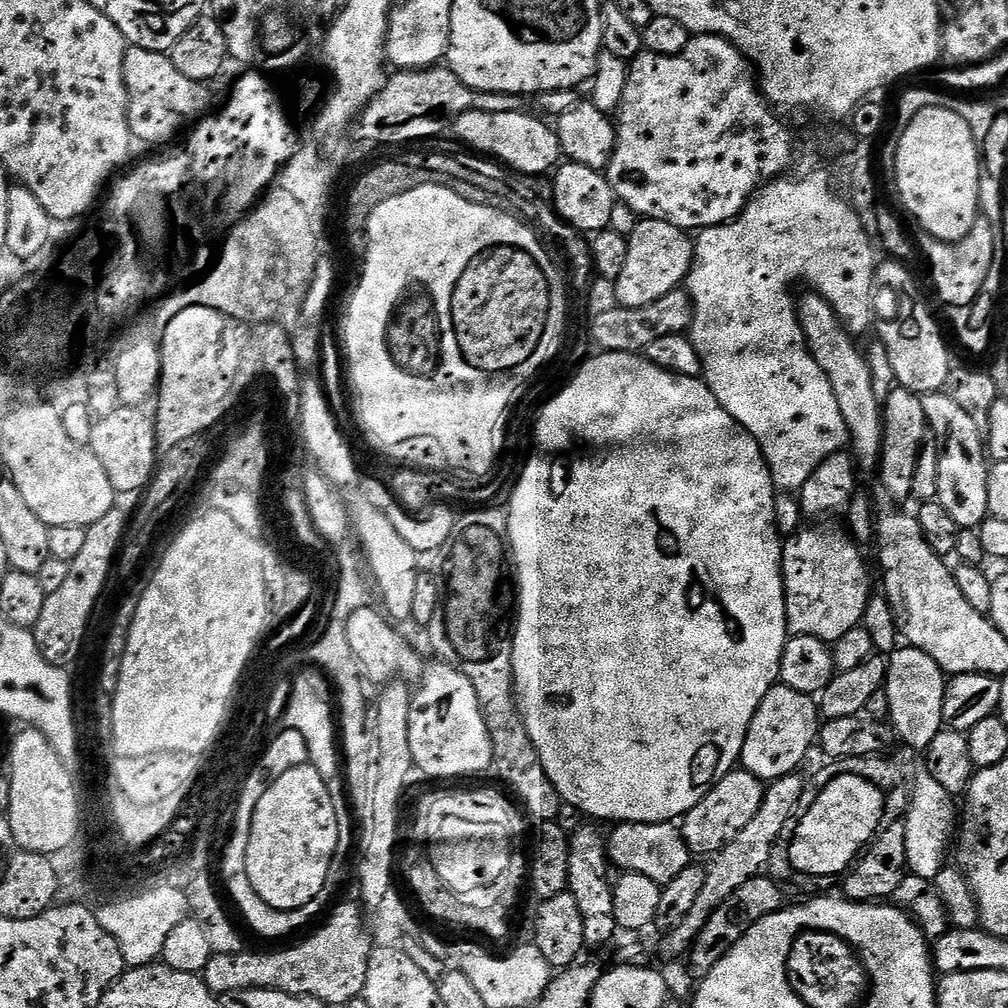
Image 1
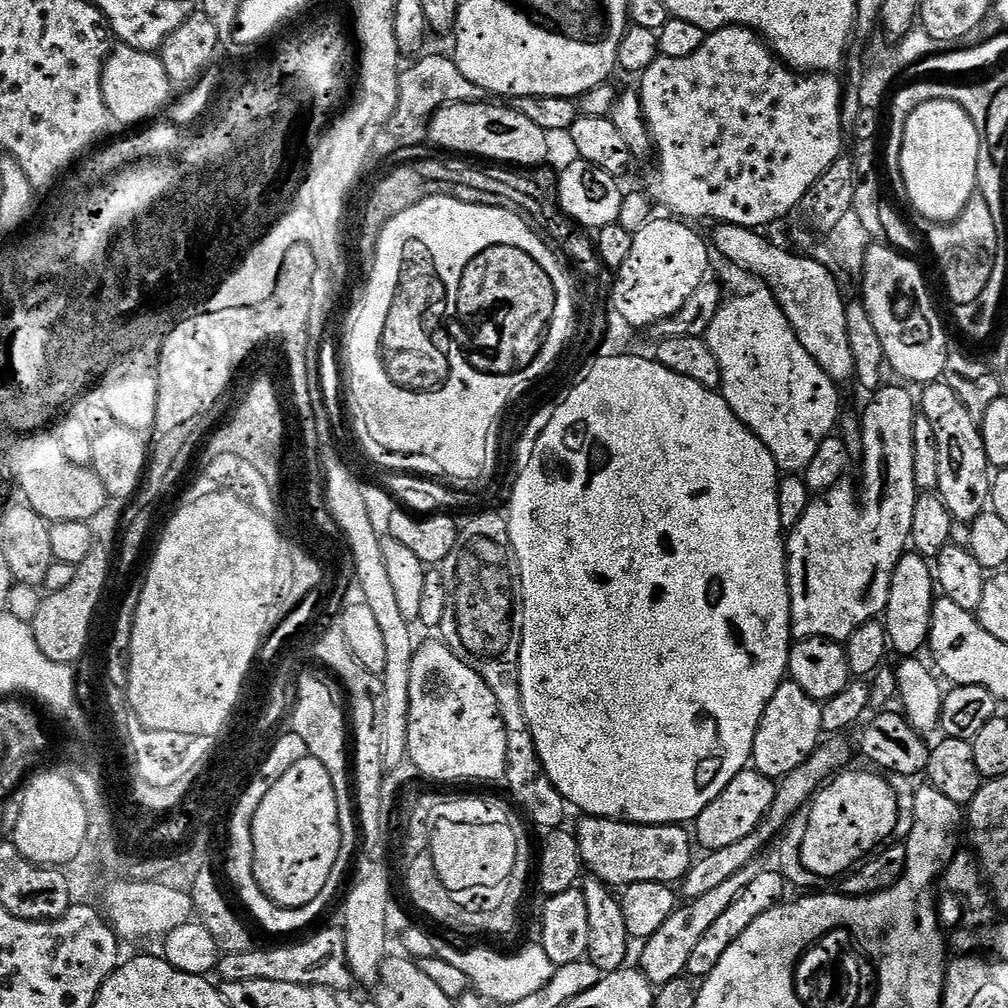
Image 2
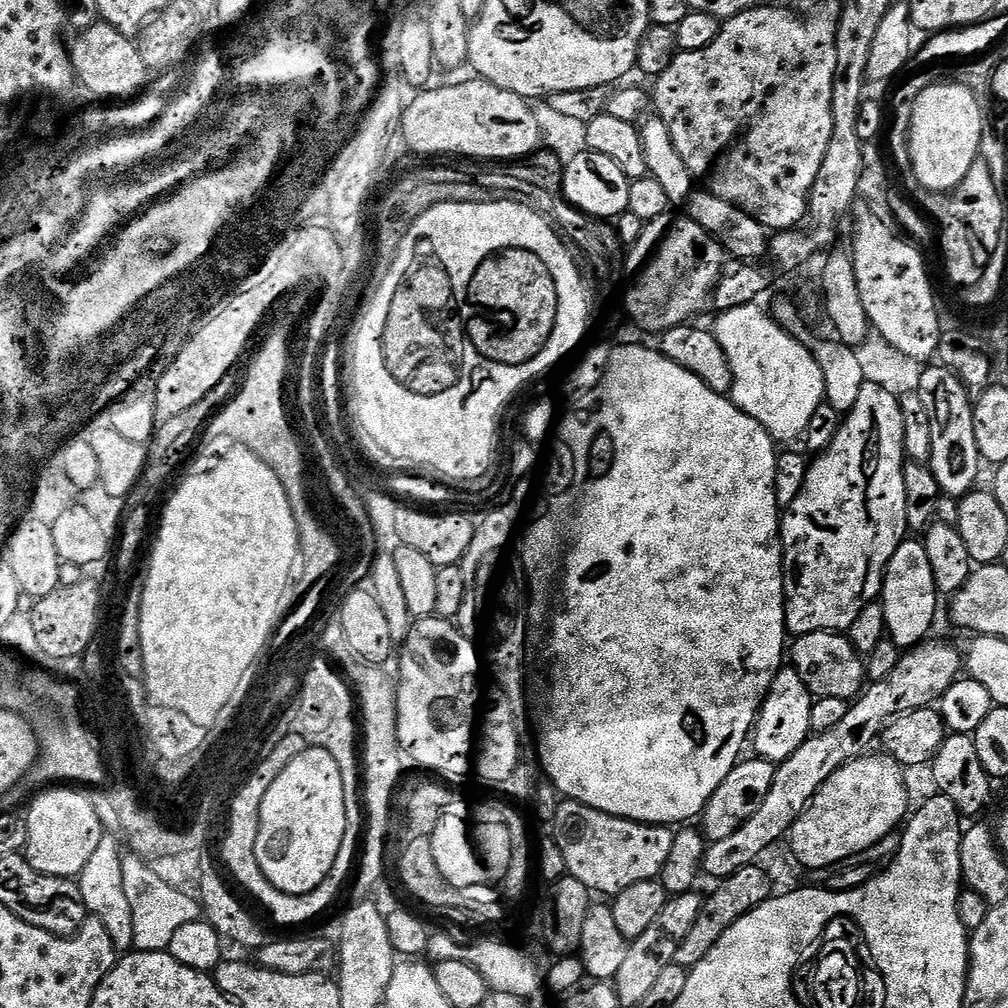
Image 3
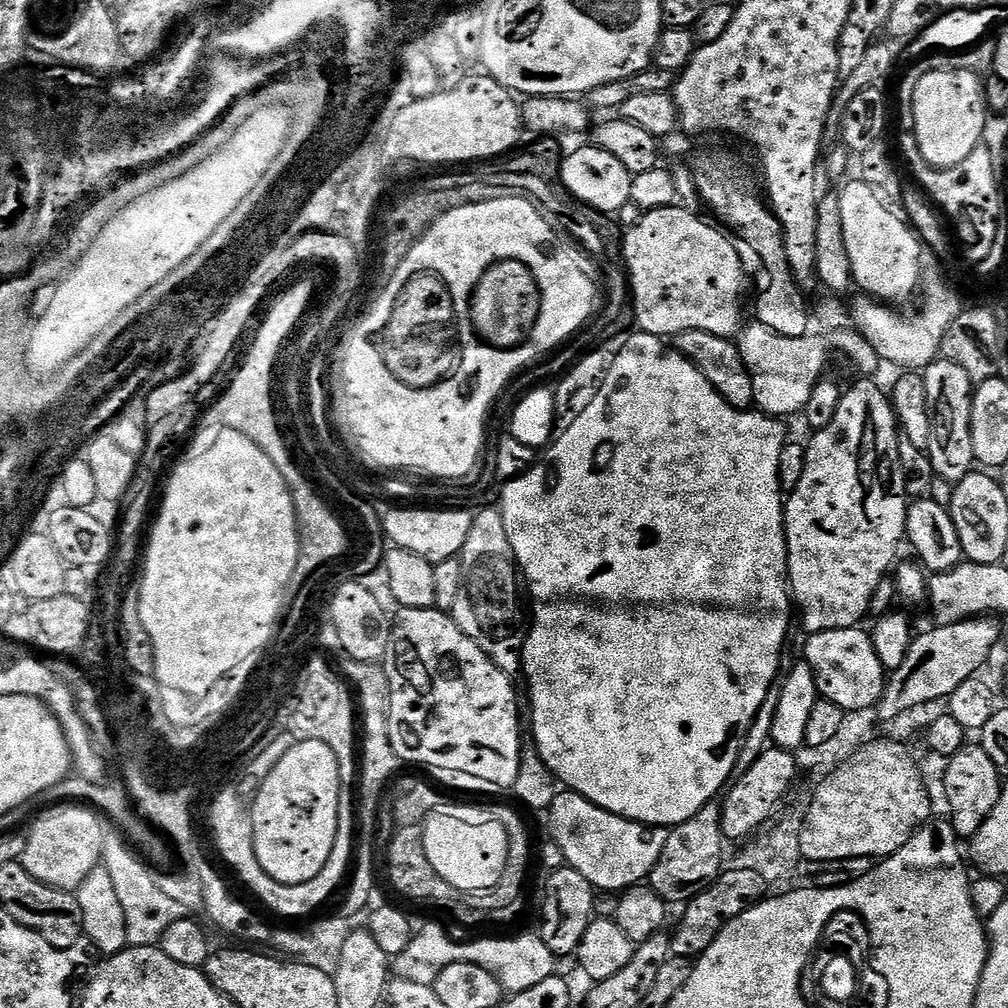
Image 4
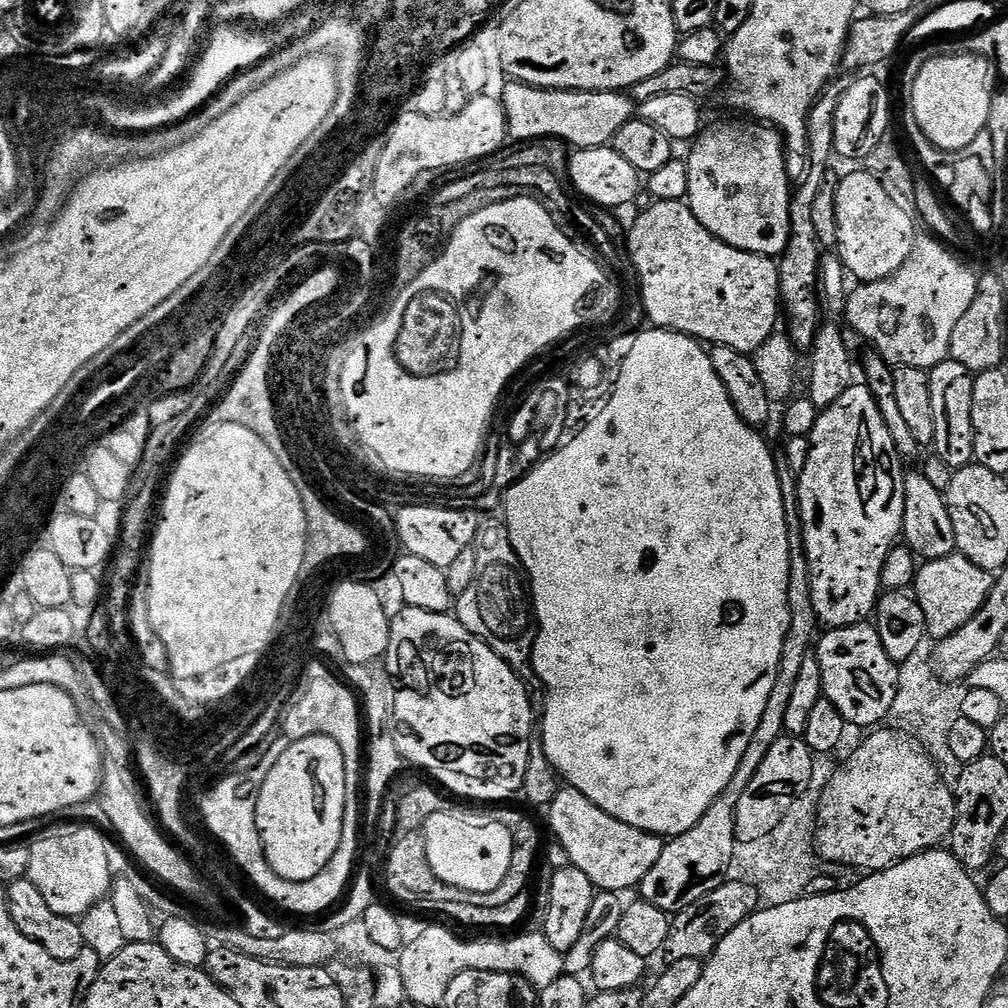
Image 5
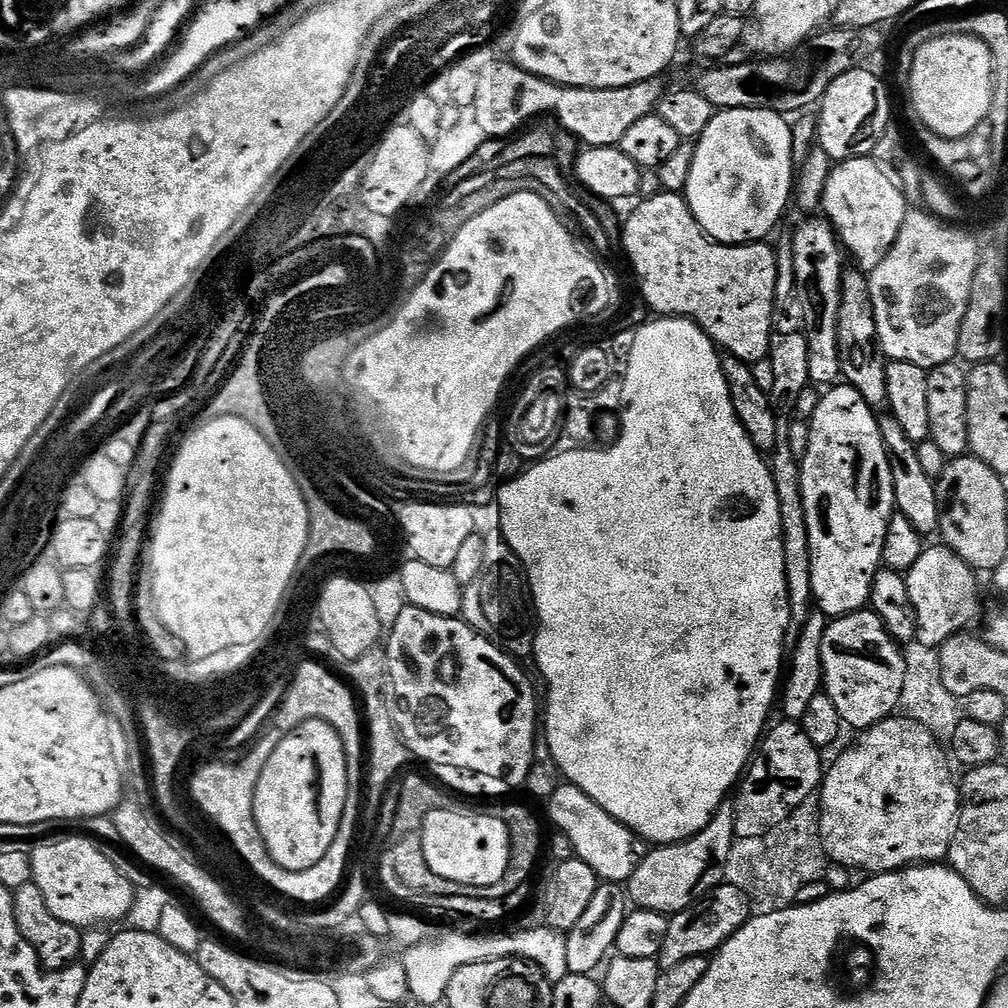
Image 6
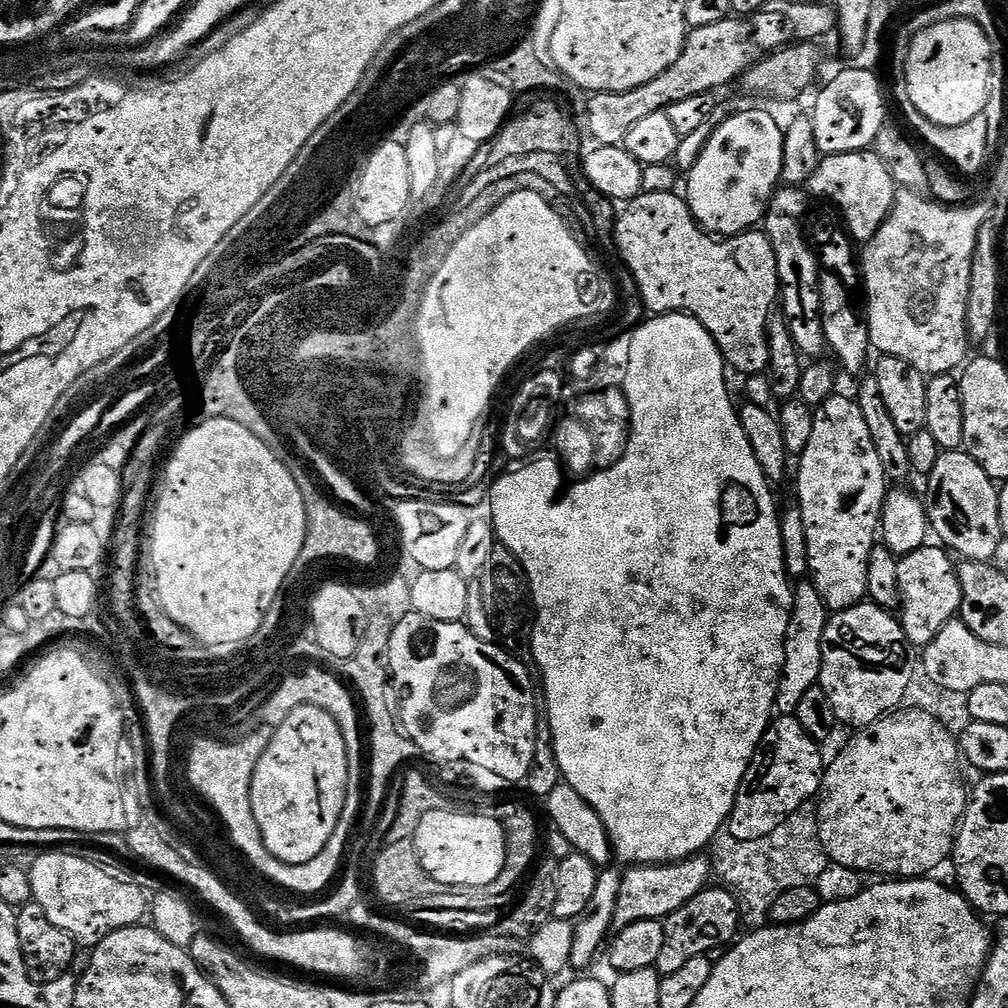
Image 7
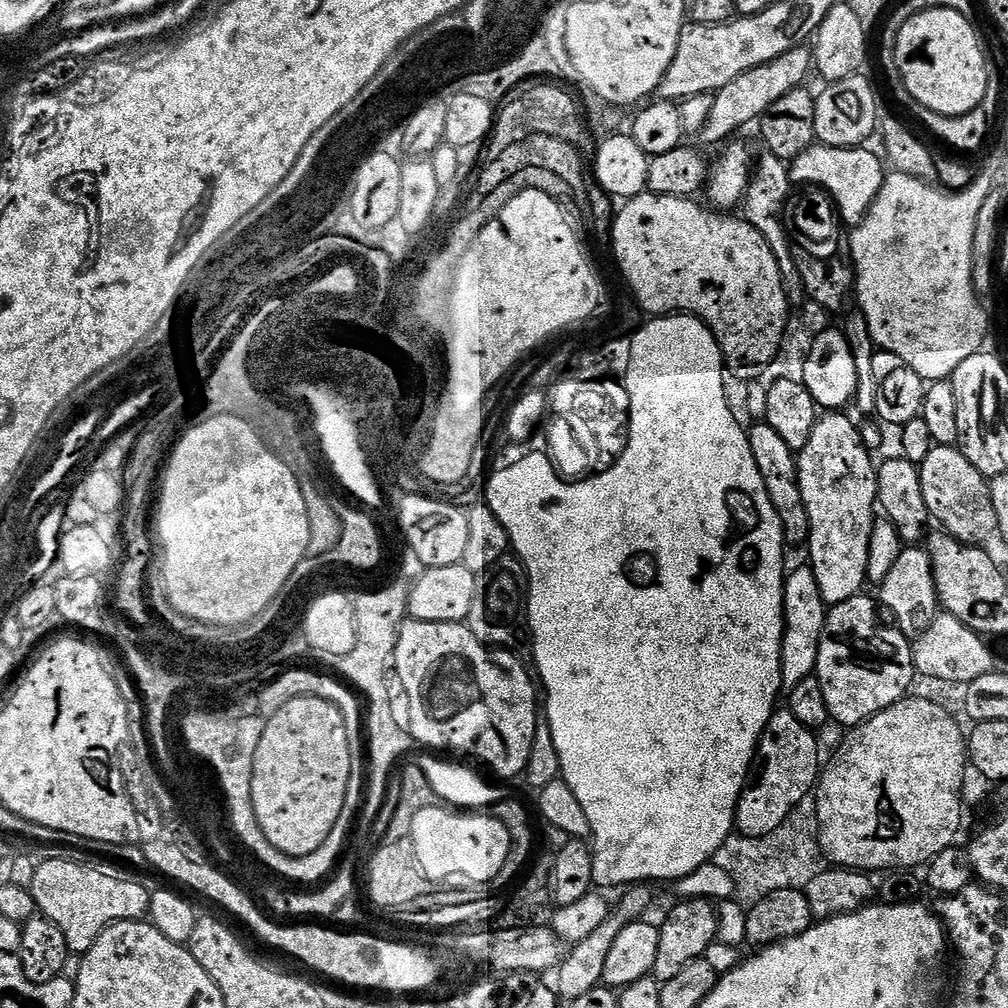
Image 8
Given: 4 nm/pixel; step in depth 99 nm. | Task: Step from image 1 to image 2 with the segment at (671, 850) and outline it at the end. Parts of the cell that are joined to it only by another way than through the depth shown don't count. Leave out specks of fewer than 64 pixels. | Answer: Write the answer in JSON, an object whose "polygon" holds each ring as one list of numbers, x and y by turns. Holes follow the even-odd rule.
{"polygon":[[605,816,583,817,574,835,577,840,577,848,580,851,580,862,585,869,588,868,595,879,620,890,630,884,638,882,658,882,659,884,671,885,672,880,683,881,684,875,694,863,692,848,694,840,687,827,678,824,629,824,627,820,607,820]]}

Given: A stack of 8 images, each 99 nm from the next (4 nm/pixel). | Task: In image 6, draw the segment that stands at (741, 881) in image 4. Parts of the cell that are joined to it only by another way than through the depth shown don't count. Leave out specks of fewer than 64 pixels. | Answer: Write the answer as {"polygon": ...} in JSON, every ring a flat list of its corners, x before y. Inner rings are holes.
{"polygon":[[727,883,710,889,706,895,695,900,689,908,675,913,669,919,666,942,662,942,662,950,658,957,661,969,678,966,678,962,686,962,686,958,715,953,716,949,721,948,749,918,749,899,742,890]]}

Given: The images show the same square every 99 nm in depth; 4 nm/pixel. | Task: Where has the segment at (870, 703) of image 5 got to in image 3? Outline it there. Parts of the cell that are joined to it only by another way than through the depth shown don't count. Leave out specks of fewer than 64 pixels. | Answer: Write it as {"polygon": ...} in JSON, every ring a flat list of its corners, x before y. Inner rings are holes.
{"polygon":[[811,632,805,636,795,637,794,643,796,645,791,645,790,648,790,664,791,667,796,669,796,673,806,682,806,686,817,696,829,696,830,698,842,698,843,700,851,701,853,698,859,697,861,693,865,691,866,688,866,660,861,653,857,652,856,647,850,643,847,635,841,634,839,632]]}

